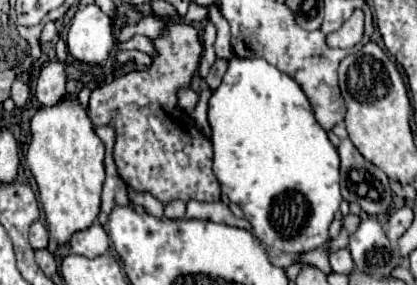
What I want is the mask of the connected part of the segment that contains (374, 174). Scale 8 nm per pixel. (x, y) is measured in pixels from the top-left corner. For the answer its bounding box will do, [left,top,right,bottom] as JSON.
[338,137,390,215]

